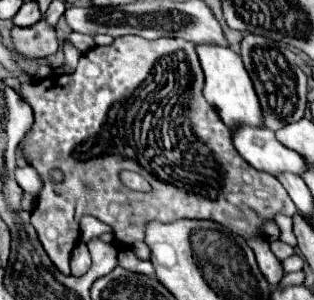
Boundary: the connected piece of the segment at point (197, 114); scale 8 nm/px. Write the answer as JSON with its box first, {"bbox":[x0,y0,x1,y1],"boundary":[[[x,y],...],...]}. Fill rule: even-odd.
{"bbox":[16,37,298,275],"boundary":[[[118,37],[112,45],[86,51],[78,61],[76,73],[72,75],[56,75],[36,83],[20,83],[16,93],[34,111],[34,125],[22,141],[22,149],[26,161],[42,179],[42,189],[38,193],[38,203],[32,211],[30,223],[36,229],[48,257],[64,275],[70,273],[68,259],[78,243],[78,221],[84,213],[96,215],[102,223],[110,225],[120,245],[130,245],[144,239],[144,223],[148,223],[148,219],[162,223],[176,219],[210,219],[250,239],[260,237],[262,223],[274,219],[276,213],[292,217],[298,211],[276,177],[256,171],[232,147],[228,127],[222,123],[220,115],[216,115],[216,109],[208,105],[202,89],[204,73],[190,41],[146,41],[140,37]],[[124,169],[142,171],[146,181],[152,185],[152,191],[136,193],[124,187],[120,181],[120,171]],[[246,175],[252,175],[252,185],[244,183]],[[256,189],[268,189],[268,199],[258,199]]]}

